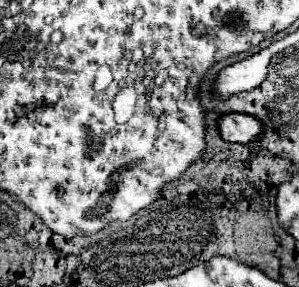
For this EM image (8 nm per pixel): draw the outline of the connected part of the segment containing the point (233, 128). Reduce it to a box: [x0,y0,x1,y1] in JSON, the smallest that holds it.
[218,113,266,145]

